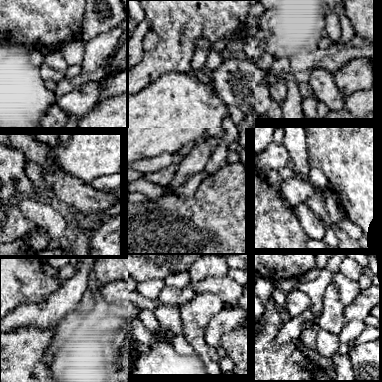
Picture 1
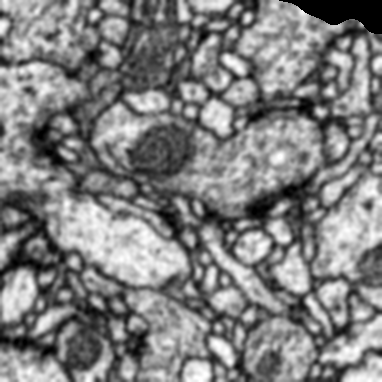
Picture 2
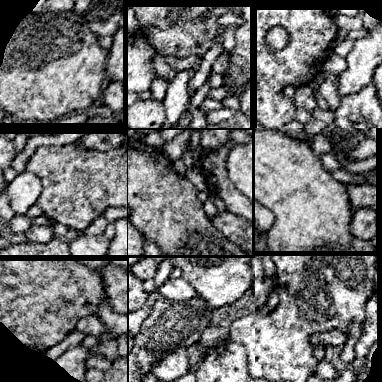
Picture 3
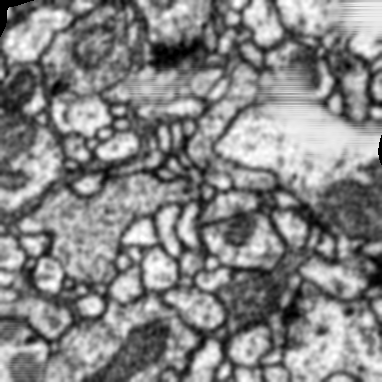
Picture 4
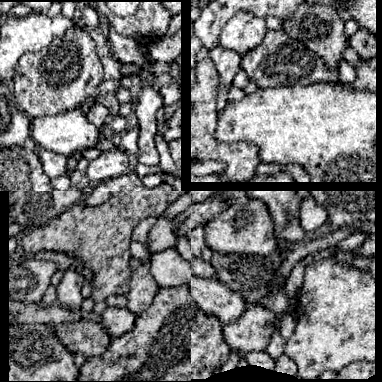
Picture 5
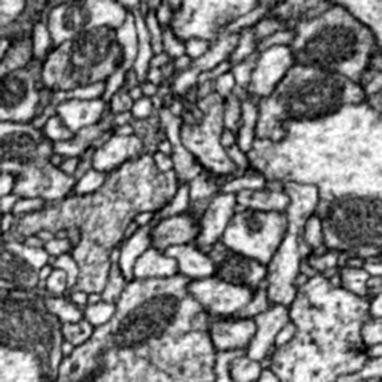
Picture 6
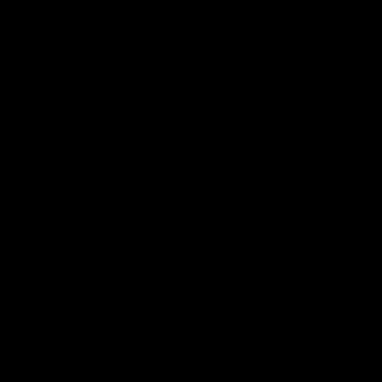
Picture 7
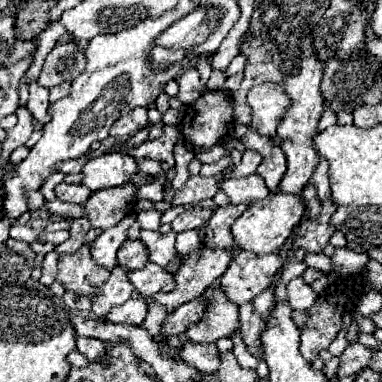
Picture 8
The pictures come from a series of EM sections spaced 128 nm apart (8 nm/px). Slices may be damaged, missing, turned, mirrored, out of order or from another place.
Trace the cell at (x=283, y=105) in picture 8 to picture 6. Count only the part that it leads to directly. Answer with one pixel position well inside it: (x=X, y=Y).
(x=275, y=63)

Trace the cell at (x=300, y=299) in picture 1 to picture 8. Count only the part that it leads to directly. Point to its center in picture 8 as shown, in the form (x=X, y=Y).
(x=136, y=311)

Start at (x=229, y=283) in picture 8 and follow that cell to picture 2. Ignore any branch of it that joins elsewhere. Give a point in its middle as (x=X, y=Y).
(x=204, y=67)

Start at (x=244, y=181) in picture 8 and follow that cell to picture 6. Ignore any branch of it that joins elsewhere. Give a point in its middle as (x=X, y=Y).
(x=251, y=199)

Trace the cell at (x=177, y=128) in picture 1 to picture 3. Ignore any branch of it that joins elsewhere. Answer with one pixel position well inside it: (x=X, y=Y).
(x=323, y=278)

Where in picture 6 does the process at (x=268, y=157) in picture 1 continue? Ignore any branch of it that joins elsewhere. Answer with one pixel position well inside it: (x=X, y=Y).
(x=54, y=129)

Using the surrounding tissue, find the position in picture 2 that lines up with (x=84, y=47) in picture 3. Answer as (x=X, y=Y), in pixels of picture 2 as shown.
(x=341, y=268)

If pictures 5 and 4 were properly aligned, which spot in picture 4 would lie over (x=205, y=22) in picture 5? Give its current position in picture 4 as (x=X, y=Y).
(x=233, y=34)

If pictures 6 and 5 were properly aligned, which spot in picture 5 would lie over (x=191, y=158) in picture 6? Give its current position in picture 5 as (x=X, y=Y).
(x=176, y=164)

